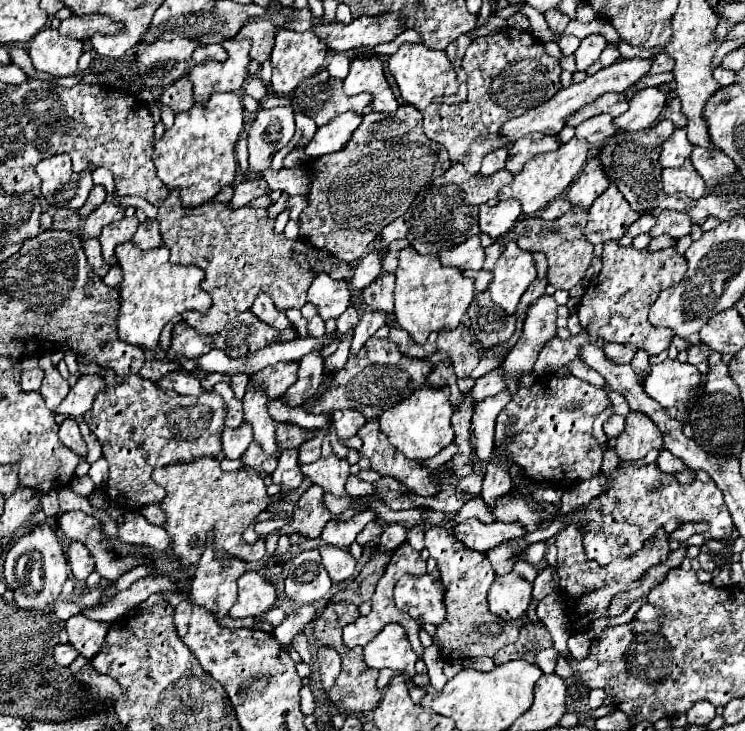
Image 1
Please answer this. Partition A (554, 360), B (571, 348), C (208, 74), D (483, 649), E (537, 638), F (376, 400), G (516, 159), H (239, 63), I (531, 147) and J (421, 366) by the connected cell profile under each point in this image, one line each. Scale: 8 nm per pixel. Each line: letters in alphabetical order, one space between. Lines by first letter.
A B
C H
D
E
F J
G I

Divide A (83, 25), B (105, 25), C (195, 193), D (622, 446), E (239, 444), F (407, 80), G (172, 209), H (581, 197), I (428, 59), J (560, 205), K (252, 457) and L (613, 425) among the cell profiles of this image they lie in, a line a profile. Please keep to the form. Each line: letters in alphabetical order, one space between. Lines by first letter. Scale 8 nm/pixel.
A B
C
D
E
F I
G
H
J
K
L

